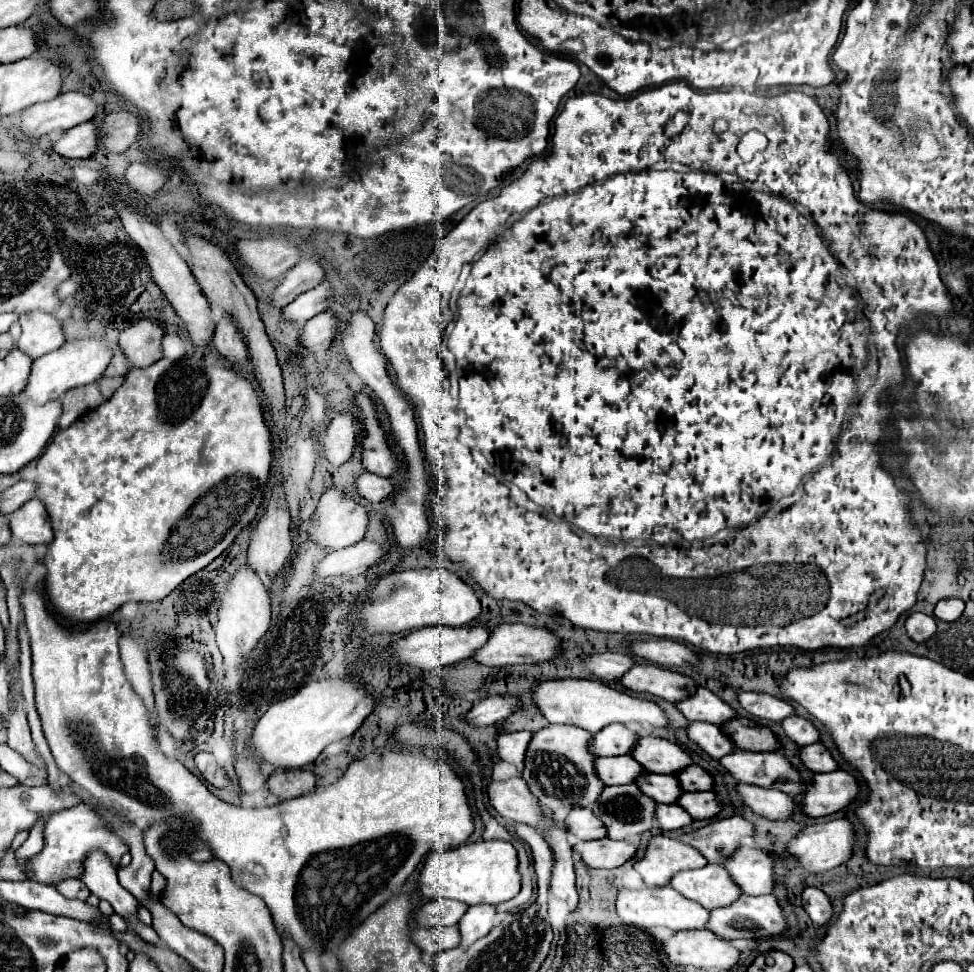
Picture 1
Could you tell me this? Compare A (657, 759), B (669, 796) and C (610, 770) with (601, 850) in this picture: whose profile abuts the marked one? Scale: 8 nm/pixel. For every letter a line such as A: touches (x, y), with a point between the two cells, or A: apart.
A: apart
B: apart
C: apart

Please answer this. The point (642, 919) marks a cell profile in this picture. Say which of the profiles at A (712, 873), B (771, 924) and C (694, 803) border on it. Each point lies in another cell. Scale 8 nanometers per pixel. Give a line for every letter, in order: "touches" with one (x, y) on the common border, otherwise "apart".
A: touches (687, 898)
B: touches (708, 919)
C: apart

